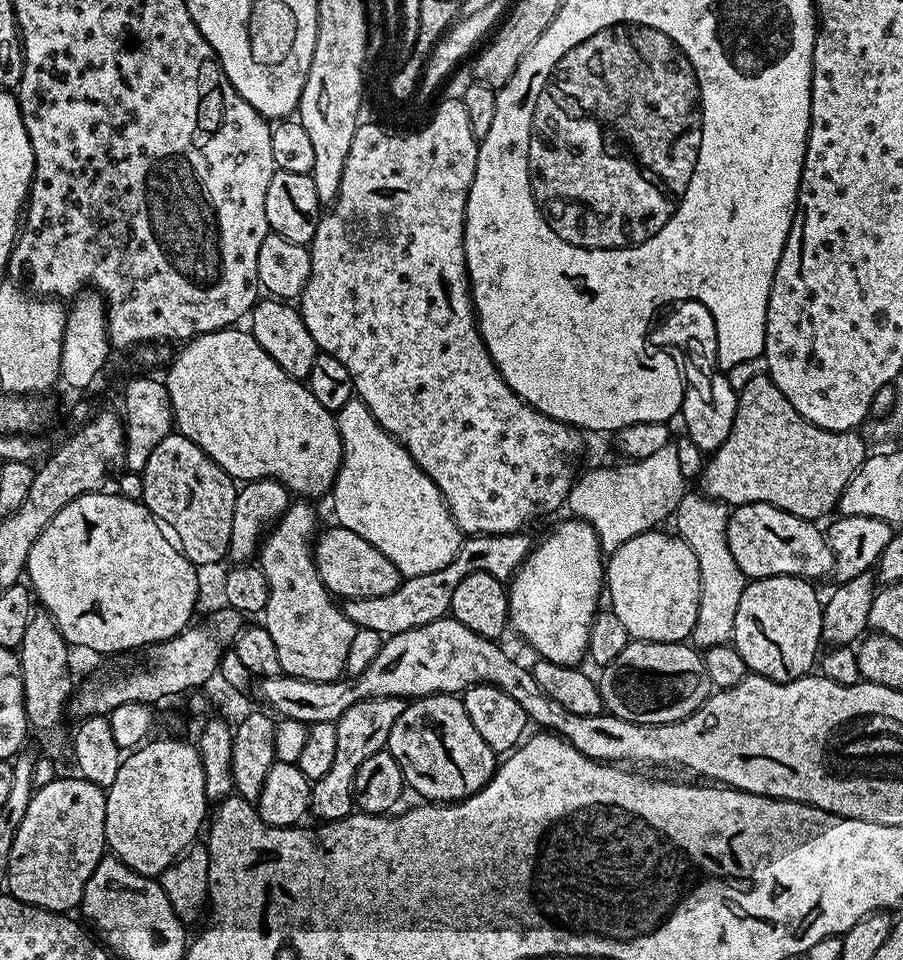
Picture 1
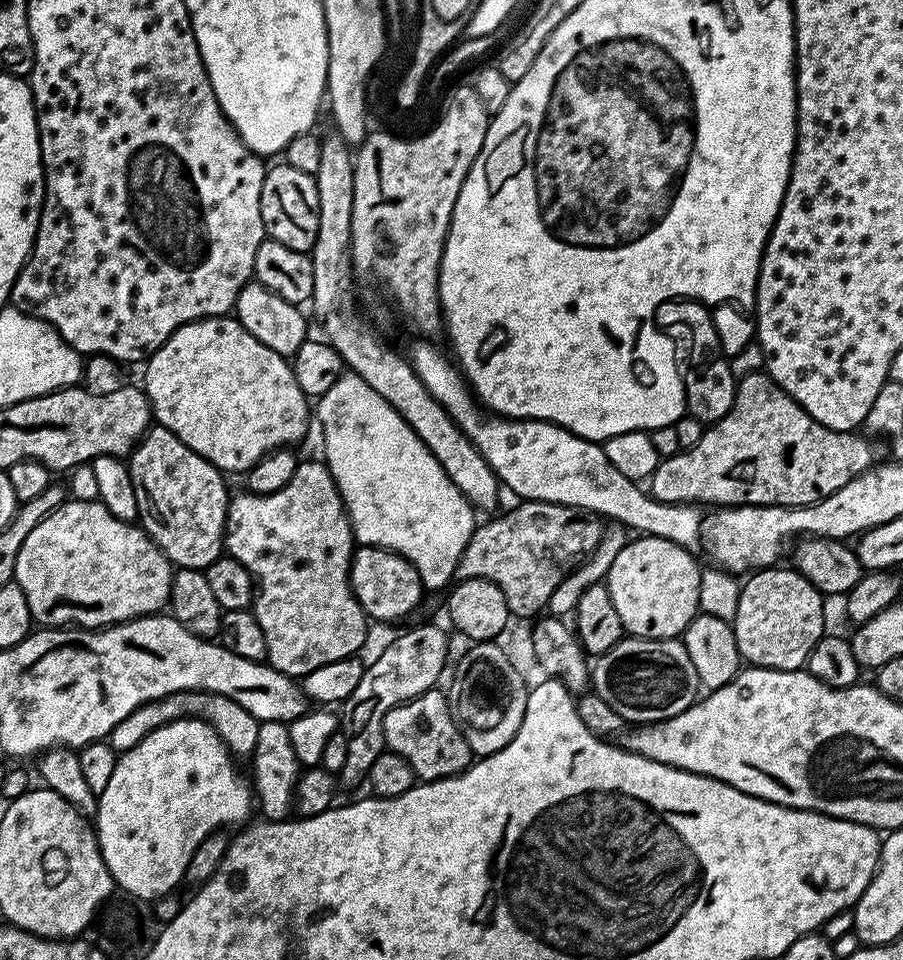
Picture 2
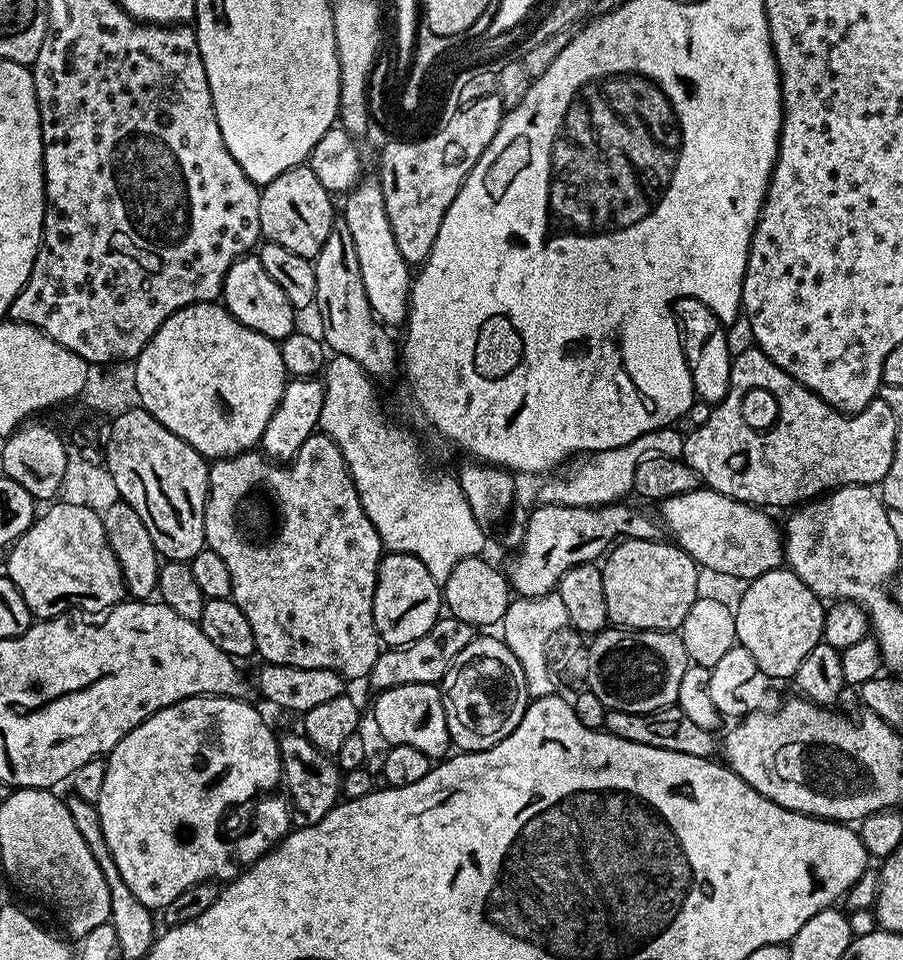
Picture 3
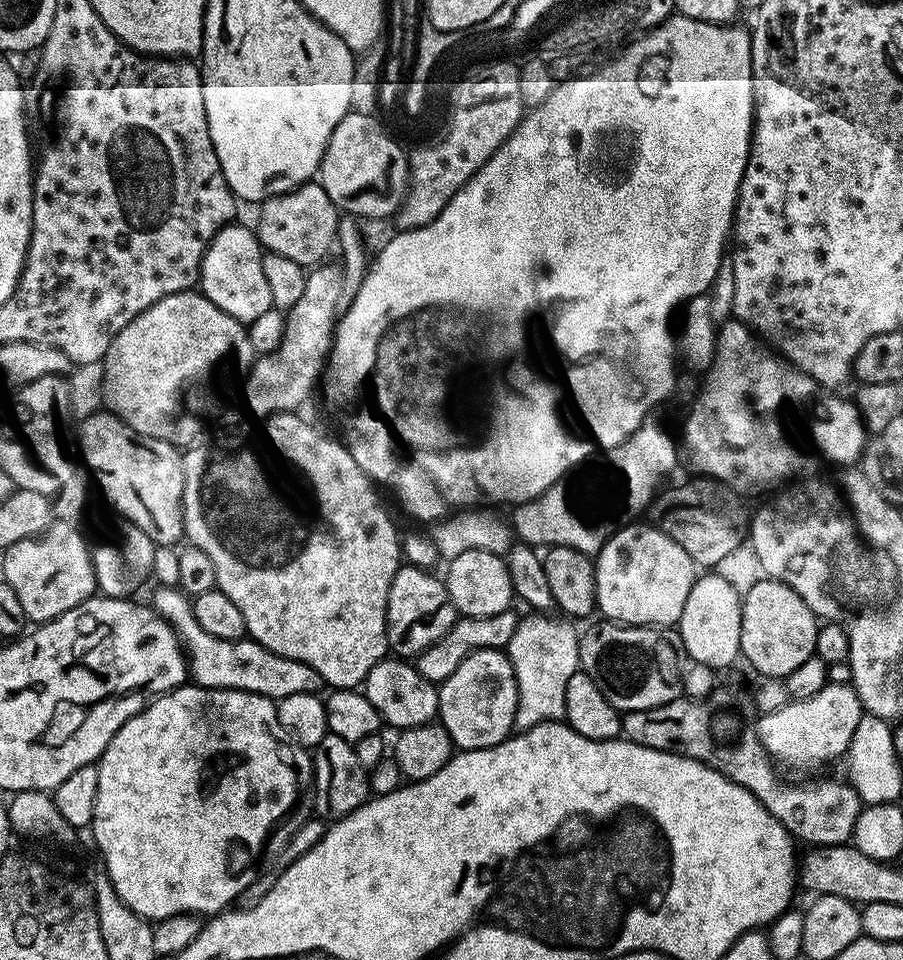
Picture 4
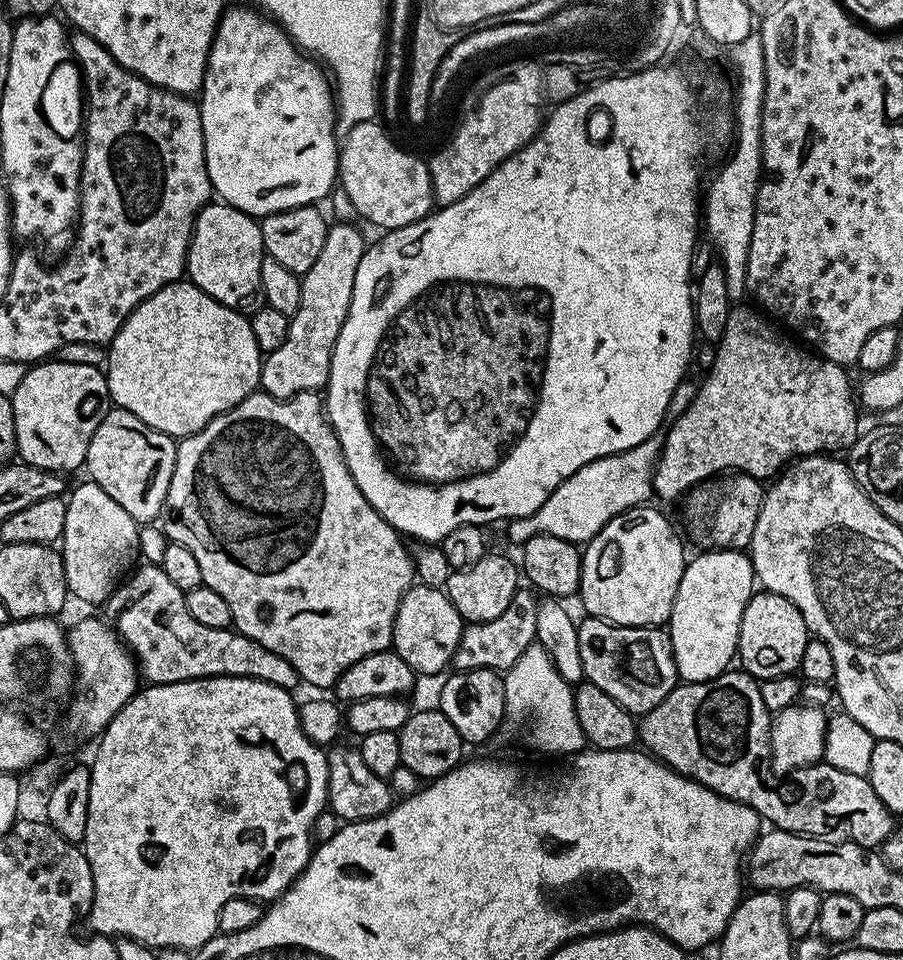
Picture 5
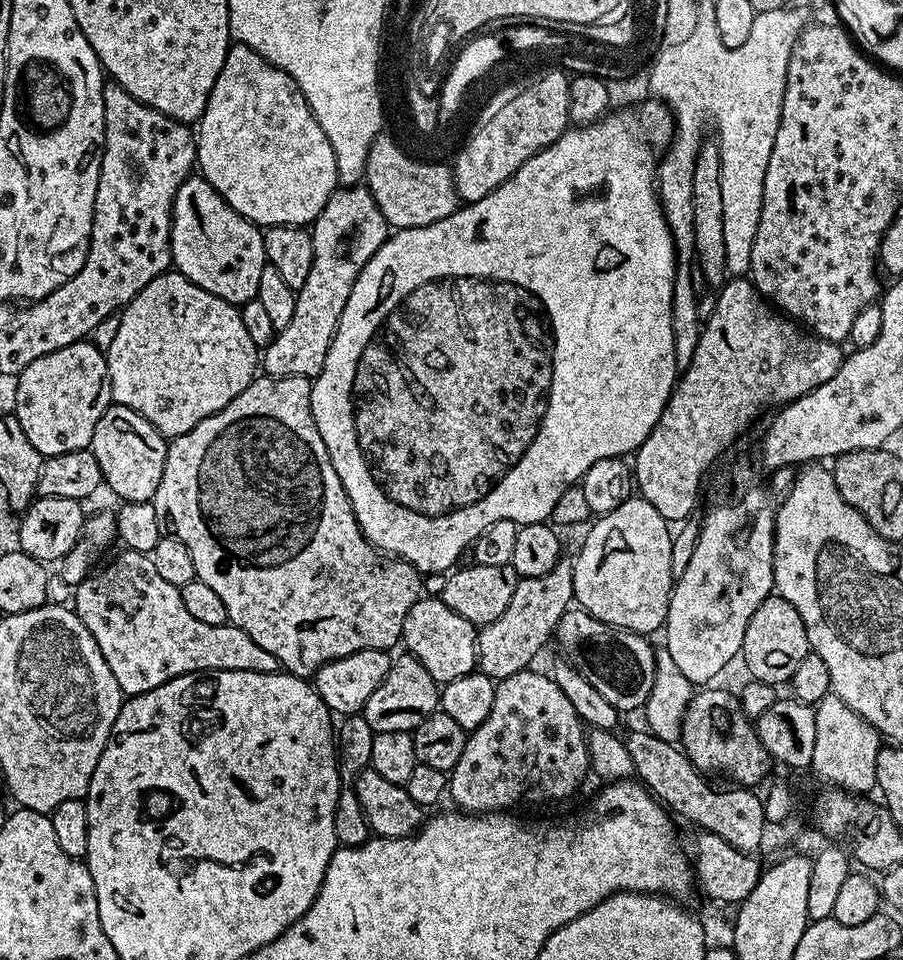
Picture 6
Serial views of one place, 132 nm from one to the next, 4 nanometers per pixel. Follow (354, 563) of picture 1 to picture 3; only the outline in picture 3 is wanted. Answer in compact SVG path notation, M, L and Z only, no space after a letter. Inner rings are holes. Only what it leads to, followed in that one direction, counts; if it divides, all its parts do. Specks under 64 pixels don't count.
M388 552L376 567L374 626L387 647L401 648L426 634L442 615L442 585L410 554Z

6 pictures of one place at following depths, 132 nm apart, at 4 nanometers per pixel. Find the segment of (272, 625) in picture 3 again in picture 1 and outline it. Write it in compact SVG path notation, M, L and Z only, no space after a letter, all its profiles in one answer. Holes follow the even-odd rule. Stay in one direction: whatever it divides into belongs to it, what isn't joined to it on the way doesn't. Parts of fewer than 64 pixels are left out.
M289 503L284 517L272 525L260 545L258 566L268 579L268 601L262 613L262 627L268 631L270 638L274 638L274 647L278 649L278 662L283 675L330 684L345 675L344 663L350 654L350 642L354 642L357 626L350 622L350 618L346 618L343 607L337 603L318 574L312 541L318 532L316 512L308 504L311 503Z

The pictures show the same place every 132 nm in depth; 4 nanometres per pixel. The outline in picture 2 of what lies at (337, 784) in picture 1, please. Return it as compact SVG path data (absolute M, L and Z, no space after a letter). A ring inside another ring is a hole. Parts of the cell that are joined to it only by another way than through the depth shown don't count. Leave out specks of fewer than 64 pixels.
M420 624L392 640L374 661L369 661L357 689L340 706L340 728L348 736L349 753L338 774L341 785L352 788L368 777L374 760L386 750L384 722L386 714L396 704L407 704L424 692L437 687L440 675L449 667L448 636L436 624Z

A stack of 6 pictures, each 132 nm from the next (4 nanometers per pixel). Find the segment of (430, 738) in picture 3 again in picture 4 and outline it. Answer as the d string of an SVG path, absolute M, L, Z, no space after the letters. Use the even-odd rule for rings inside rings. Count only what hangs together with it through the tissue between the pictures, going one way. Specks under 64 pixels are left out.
M385 658L380 660L366 674L362 685L364 697L378 710L381 721L395 730L413 728L433 723L440 710L440 693L437 685L431 684L416 669L415 663L404 658Z

